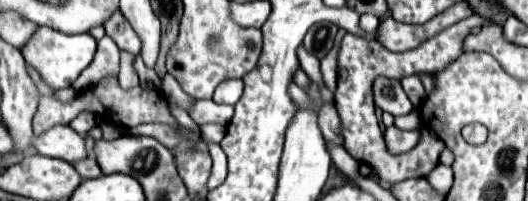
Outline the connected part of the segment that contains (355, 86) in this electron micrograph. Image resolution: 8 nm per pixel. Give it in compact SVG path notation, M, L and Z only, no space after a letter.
M471 16L465 18L449 28L445 28L441 34L437 34L435 38L423 42L417 50L409 50L403 54L395 54L385 50L379 42L367 42L361 36L353 36L353 34L345 34L339 46L339 54L337 54L337 90L335 90L335 108L339 112L341 118L341 134L343 134L343 146L347 148L347 152L363 164L369 164L375 174L385 180L385 182L401 182L407 178L421 178L427 176L437 164L439 164L439 154L445 148L445 144L441 142L441 138L437 138L437 134L433 134L427 126L421 128L421 142L399 156L391 156L387 146L385 146L385 138L383 132L379 128L379 122L375 118L375 106L373 106L373 82L379 76L385 78L393 78L393 80L401 80L409 74L415 72L441 72L449 62L457 60L463 54L463 40L467 38L467 34L475 28L475 26L485 26L489 24L489 20L481 18L481 16Z

